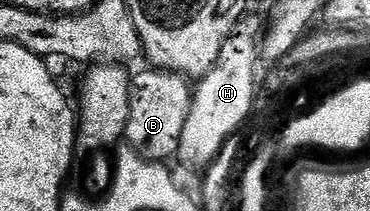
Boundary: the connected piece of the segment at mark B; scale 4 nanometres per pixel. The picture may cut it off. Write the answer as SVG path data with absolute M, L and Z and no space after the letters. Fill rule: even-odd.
M148 70L149 72L141 72L138 76L134 75L129 82L129 117L125 123L125 135L124 139L126 141L130 140L132 147L136 149L140 155L144 156L146 160L151 160L154 162L165 162L168 161L168 156L171 158L177 156L177 147L179 146L179 138L183 134L183 122L187 122L187 114L189 113L189 107L193 101L193 94L191 91L191 84L186 77L179 76L175 72L162 72L160 70Z

